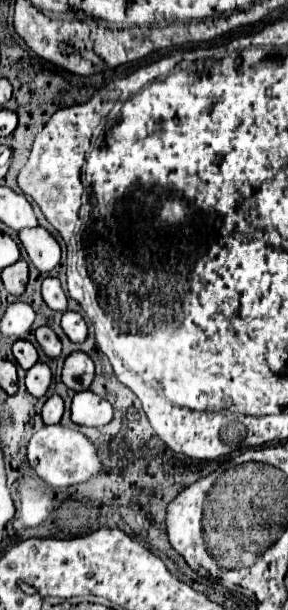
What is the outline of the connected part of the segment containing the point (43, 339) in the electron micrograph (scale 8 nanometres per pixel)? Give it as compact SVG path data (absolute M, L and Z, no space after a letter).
M40 326L40 328L36 330L36 340L38 340L40 348L46 352L46 356L50 356L50 358L58 358L58 356L60 356L62 344L60 344L60 340L58 340L58 336L54 334L52 328Z

